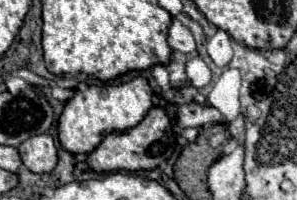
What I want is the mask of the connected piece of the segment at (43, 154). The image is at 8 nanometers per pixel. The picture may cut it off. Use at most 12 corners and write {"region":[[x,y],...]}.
{"region":[[47,133],[29,137],[17,149],[31,173],[49,173],[57,147]]}

